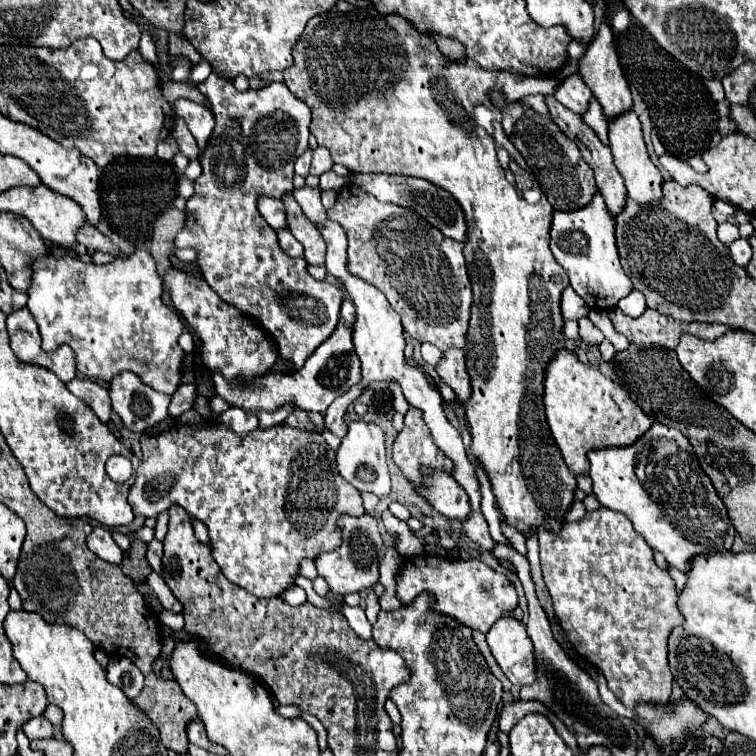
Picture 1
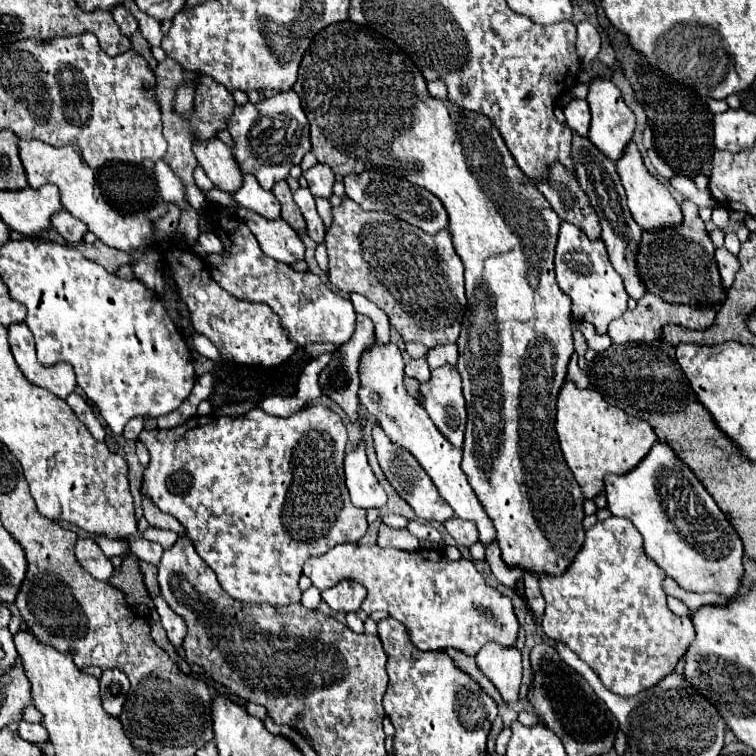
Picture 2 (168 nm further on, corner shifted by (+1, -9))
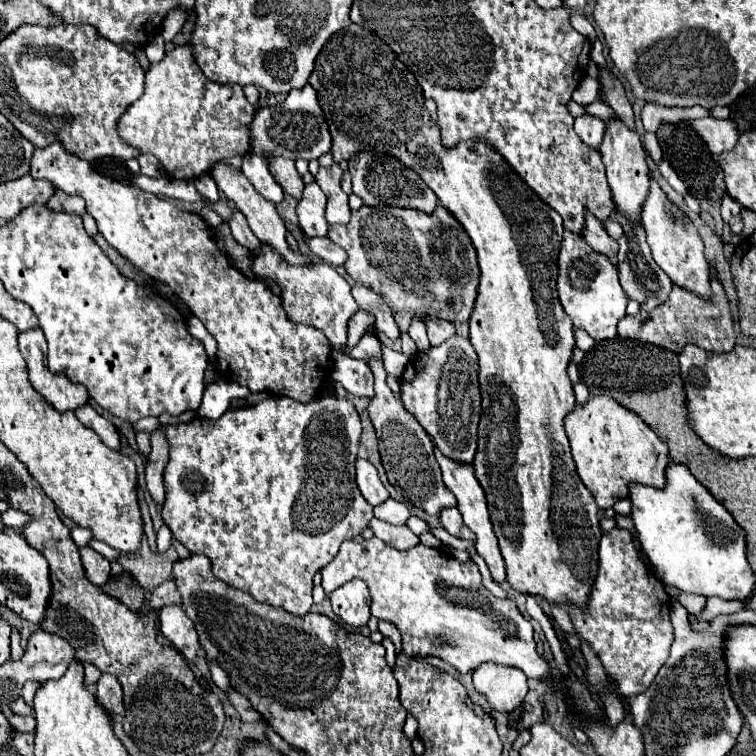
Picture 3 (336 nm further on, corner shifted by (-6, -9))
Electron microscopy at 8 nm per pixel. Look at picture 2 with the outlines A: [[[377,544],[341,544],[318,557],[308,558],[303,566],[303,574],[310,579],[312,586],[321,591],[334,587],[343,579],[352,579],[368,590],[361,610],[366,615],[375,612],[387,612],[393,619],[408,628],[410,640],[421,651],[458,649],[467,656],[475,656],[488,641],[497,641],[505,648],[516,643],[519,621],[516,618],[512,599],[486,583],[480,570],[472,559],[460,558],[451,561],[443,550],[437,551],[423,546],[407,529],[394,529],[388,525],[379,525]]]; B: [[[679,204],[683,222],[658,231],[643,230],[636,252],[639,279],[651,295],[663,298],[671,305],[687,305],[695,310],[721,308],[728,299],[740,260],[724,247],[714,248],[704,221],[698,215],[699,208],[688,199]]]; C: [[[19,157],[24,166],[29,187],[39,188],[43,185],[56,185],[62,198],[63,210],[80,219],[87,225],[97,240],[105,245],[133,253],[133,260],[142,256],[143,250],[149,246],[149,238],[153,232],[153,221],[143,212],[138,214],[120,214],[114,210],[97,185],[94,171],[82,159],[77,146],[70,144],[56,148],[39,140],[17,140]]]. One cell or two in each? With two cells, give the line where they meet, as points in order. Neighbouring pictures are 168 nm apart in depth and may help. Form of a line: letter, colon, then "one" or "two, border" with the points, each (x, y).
A: two, border (377, 543), (382, 547), (395, 547), (409, 551), (423, 546)
B: two, border (715, 248), (714, 257), (721, 283), (728, 290)
C: one

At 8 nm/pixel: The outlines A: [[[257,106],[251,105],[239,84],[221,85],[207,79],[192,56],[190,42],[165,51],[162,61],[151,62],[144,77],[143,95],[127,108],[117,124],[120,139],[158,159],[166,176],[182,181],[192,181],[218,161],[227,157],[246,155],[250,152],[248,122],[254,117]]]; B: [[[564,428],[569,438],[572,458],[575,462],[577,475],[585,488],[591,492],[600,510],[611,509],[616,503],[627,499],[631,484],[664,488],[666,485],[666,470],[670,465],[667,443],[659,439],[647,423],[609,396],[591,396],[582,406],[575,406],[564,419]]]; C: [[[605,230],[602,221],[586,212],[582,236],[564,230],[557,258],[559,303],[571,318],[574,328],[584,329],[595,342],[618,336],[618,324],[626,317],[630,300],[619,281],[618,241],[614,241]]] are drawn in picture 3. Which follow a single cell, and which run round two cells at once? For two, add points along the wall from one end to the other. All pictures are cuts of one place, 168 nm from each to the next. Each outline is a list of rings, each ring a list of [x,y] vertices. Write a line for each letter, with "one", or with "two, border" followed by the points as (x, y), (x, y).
A: one
B: one
C: two, border (582, 236), (594, 250), (604, 255), (617, 268)

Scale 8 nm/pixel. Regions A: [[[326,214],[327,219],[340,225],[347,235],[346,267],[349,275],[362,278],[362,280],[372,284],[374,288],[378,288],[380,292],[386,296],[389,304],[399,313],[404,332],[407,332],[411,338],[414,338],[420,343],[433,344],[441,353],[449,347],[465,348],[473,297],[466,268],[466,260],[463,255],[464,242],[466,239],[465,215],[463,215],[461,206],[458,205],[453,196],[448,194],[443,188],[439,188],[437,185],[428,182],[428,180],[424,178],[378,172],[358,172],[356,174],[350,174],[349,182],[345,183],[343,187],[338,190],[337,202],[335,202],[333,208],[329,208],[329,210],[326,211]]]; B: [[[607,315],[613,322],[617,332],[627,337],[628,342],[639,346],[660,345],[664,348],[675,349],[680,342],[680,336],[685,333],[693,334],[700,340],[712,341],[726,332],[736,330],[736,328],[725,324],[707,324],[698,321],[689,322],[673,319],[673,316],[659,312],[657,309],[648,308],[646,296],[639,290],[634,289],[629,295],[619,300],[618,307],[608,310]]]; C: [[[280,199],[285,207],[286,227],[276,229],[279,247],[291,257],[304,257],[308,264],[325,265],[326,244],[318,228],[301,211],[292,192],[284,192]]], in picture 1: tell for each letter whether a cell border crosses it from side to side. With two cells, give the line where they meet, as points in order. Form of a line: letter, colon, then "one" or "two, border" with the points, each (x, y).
A: two, border (349, 182), (354, 182), (381, 201), (411, 209), (445, 235), (463, 243)
B: two, border (618, 306), (623, 312), (633, 317), (648, 309)
C: two, border (286, 227), (303, 248), (304, 256)

